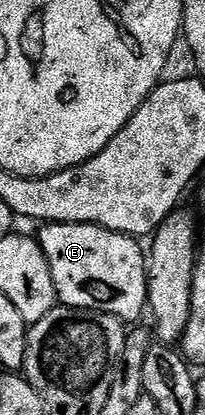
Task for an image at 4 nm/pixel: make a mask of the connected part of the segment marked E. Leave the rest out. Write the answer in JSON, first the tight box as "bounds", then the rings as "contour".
{"bounds":[36,224,148,322],"contour":[[[48,224],[41,229],[42,233],[37,233],[36,239],[41,244],[44,254],[48,258],[48,266],[52,270],[52,282],[58,291],[58,299],[65,307],[83,308],[86,312],[103,312],[109,316],[115,316],[117,320],[131,322],[137,318],[141,312],[145,313],[148,308],[146,298],[146,262],[147,257],[144,255],[144,248],[141,248],[139,241],[132,236],[125,236],[123,232],[113,232],[107,228],[101,228],[95,224]]]}

